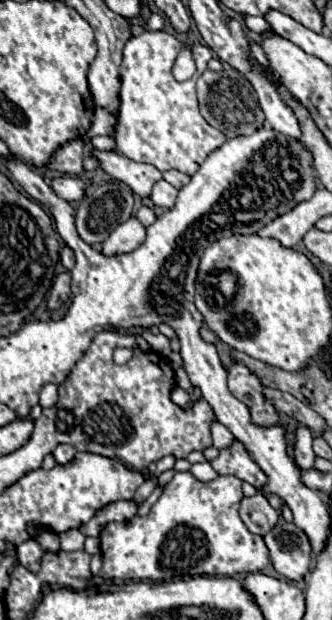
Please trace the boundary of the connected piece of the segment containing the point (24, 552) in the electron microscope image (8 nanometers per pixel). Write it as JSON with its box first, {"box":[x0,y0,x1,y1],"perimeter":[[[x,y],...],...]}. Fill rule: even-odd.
{"box":[17,538,43,572],"perimeter":[[[29,538],[25,544],[17,546],[17,556],[19,556],[19,564],[25,566],[29,572],[39,572],[39,562],[41,562],[43,550],[33,538]]]}

